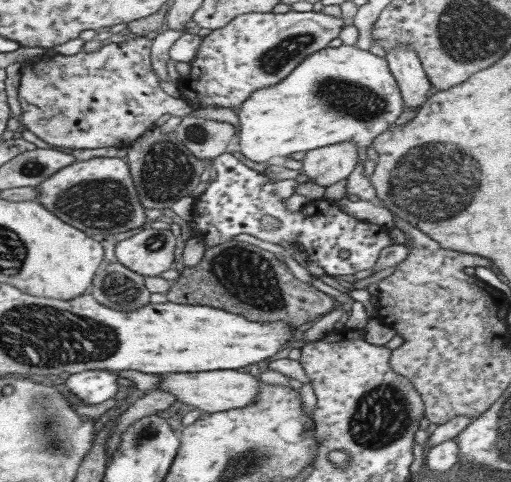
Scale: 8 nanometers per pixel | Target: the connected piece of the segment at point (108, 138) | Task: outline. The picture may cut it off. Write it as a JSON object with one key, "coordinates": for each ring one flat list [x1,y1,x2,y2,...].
{"coordinates":[[137,36,120,43,113,43,111,41,105,42,98,51,91,53,83,50,75,55,61,55,58,53,52,55,41,55,36,59,26,60,22,63,18,91,18,100,22,109,22,123,27,129,29,129,29,131,37,135,39,139,45,141,45,143,49,143,49,145,52,145,56,149,71,151,74,149,99,149,99,147,127,148,131,143,137,140,138,137,141,137,143,133,155,127,155,121,157,121,159,117,163,117,163,115,167,115,167,113,173,117,181,118,189,115,193,110,195,110,195,106,181,98,172,97,161,89,157,73,152,66,151,42,152,39,147,38,147,36]]}

